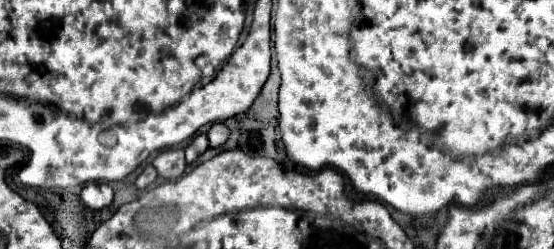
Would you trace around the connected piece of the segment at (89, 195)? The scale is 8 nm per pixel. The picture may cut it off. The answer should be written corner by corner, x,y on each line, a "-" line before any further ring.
90,182
84,186
80,200
84,206
88,206
90,210
102,210
112,202
112,188
108,184
98,184
98,182

